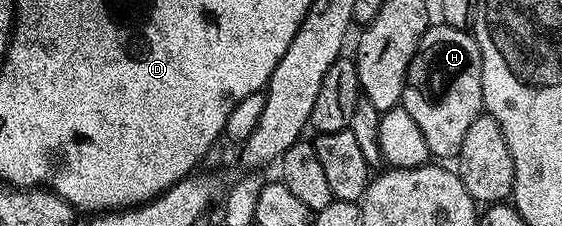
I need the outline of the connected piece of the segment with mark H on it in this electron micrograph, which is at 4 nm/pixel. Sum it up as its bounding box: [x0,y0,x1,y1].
[402,22,484,157]

